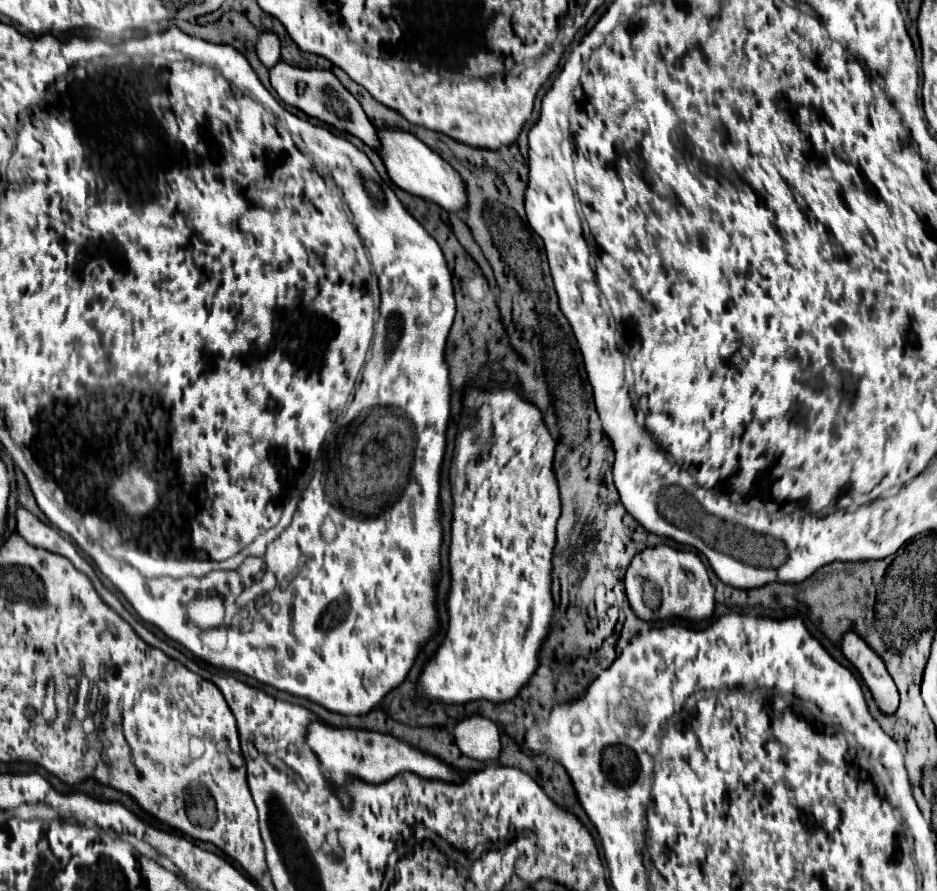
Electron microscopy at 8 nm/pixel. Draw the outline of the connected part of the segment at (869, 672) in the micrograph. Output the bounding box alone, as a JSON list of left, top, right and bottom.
[842,631,898,715]

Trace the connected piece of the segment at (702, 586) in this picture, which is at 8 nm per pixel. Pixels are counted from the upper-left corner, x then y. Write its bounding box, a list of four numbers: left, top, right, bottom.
[626,545,714,623]

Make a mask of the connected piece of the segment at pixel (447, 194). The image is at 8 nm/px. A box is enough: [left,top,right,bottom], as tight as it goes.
[378,131,466,213]

